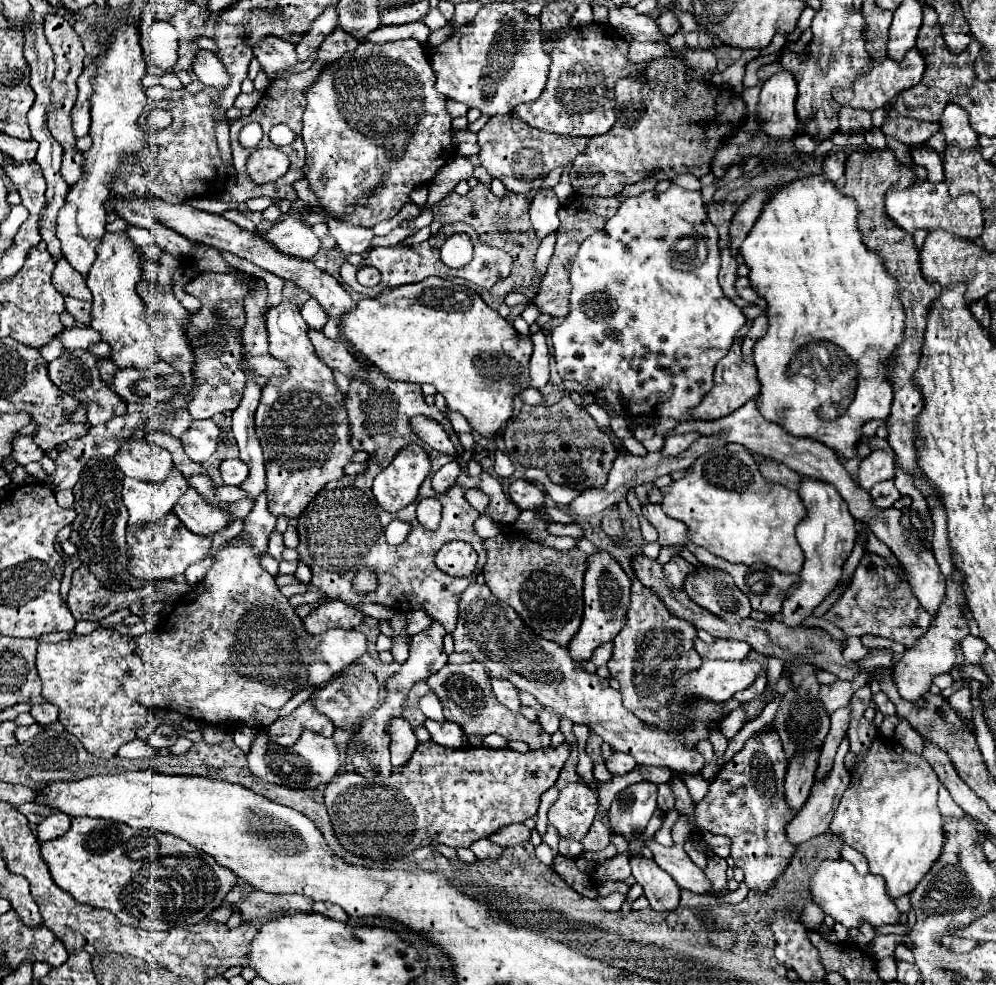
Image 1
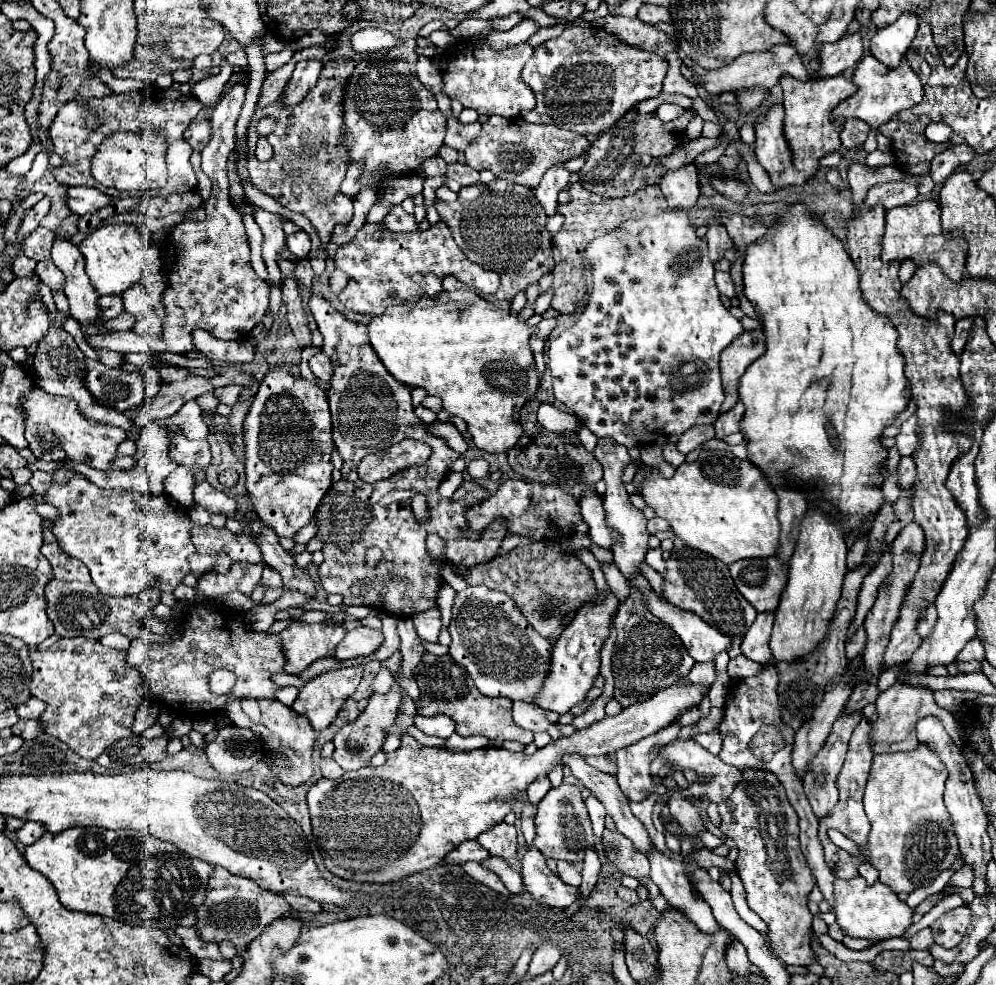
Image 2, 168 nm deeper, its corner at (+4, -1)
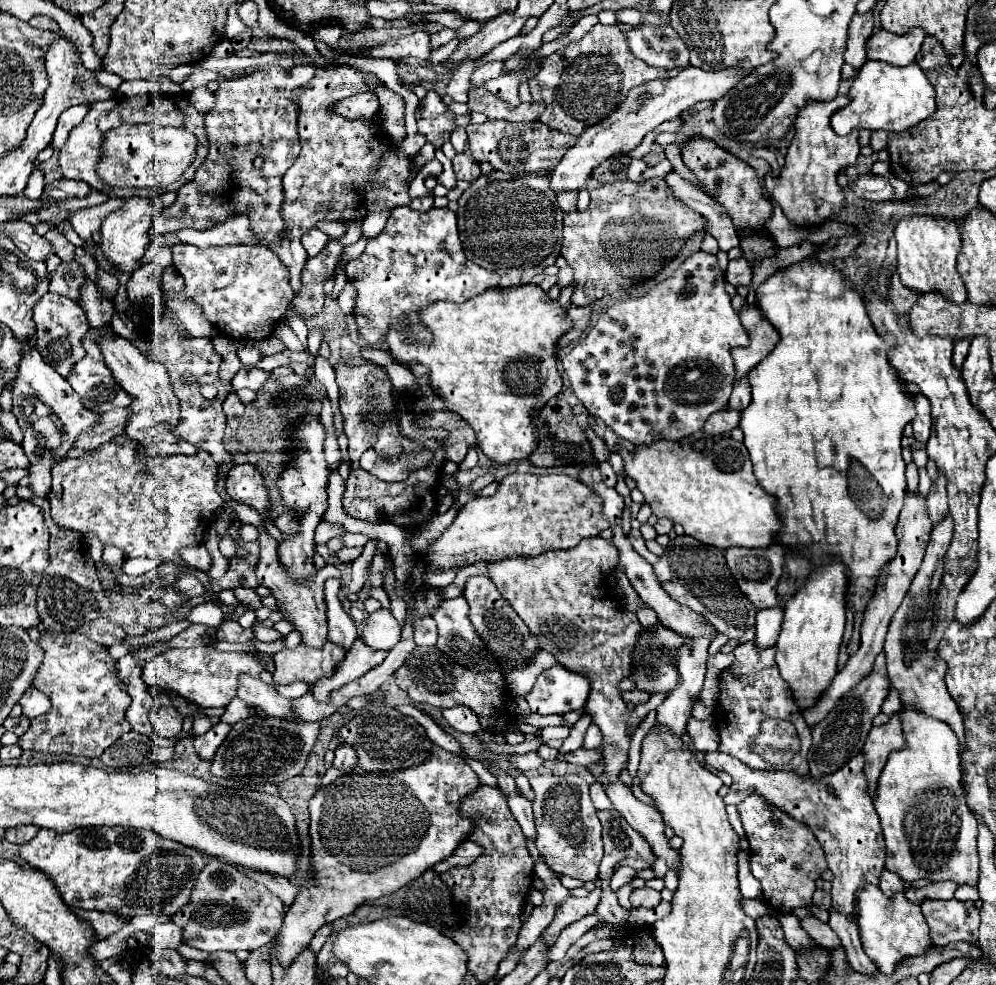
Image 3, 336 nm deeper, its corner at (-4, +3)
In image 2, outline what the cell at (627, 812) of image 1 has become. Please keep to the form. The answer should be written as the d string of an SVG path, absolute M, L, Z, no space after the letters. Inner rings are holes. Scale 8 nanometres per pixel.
M669 725L669 729L661 729L661 733L655 733L653 737L645 737L613 753L613 759L619 765L619 773L617 773L619 787L631 803L641 803L653 793L655 795L665 793L665 787L651 777L649 765L657 757L657 749L673 741L673 737L679 735L679 729L681 729L679 725Z

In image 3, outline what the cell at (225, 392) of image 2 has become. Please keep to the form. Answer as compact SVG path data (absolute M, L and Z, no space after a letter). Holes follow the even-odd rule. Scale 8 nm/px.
M251 365L251 367L241 367L239 371L237 371L237 375L233 377L233 389L235 391L239 391L239 389L243 389L243 387L247 387L247 389L253 389L253 391L257 391L257 389L261 389L261 385L269 379L269 371L263 371L263 369L259 369L259 367L255 367L255 365Z

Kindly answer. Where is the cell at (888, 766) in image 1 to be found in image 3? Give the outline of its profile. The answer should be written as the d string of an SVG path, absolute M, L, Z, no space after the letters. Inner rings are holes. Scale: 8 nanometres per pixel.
M903 705L901 713L905 747L891 751L887 765L879 777L875 809L881 819L883 837L887 843L885 869L897 873L903 881L917 879L929 881L955 881L959 885L977 885L979 881L979 855L977 855L977 819L969 811L961 787L961 759L959 739L953 729L933 717L915 711L913 705Z

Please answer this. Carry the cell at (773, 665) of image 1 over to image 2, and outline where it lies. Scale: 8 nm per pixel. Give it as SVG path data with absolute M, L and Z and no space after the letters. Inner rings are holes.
M763 611L757 615L753 625L743 637L743 653L751 661L765 663L773 659L773 653L769 649L769 639L771 639L771 627L773 627L773 613Z

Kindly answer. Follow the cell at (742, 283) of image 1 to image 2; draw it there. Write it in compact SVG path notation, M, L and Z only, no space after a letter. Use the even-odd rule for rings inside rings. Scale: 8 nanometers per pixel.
M717 271L715 273L715 283L719 287L719 293L721 295L727 295L727 297L737 297L737 287L731 279L729 273L723 273L723 271Z

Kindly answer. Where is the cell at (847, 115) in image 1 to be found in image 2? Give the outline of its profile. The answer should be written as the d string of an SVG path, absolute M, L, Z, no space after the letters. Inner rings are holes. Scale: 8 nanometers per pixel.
M847 119L843 129L841 129L841 143L847 149L855 149L861 147L865 143L865 139L869 134L869 125L861 119Z

